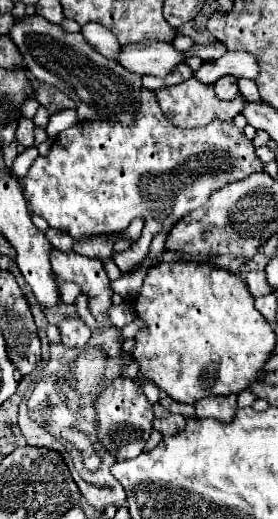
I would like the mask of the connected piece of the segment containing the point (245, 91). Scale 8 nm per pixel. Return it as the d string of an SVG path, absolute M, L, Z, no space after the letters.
M240 78L239 91L250 101L254 101L254 102L261 101L260 94L258 92L258 89L254 80Z

